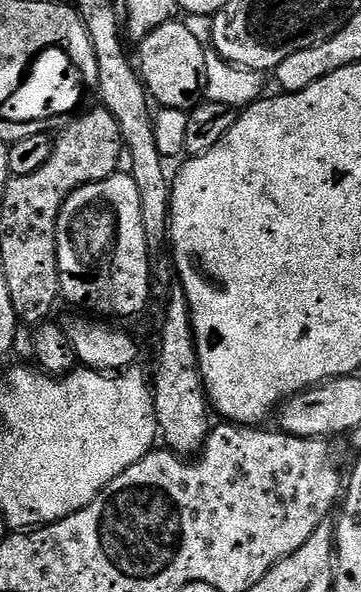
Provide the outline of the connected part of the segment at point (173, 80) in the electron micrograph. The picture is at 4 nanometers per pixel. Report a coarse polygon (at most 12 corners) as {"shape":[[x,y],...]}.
{"shape":[[182,22],[139,41],[138,71],[164,108],[201,103],[205,45]]}

